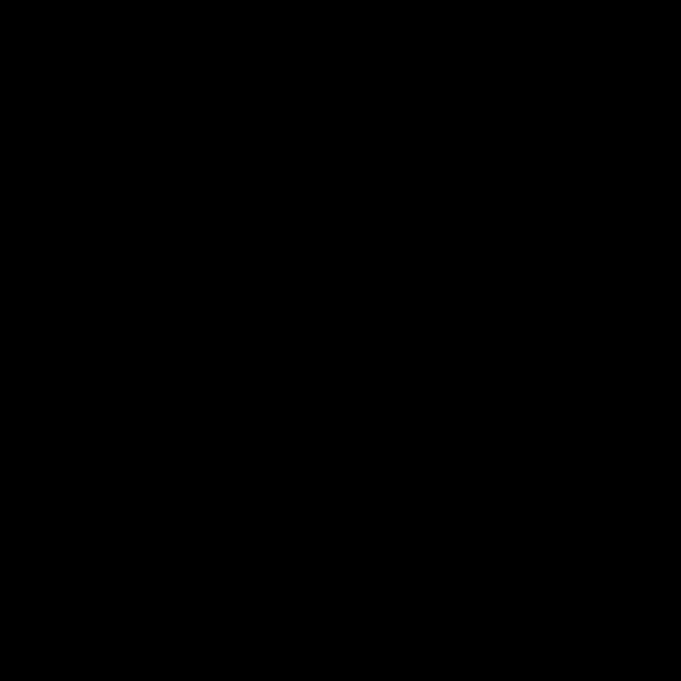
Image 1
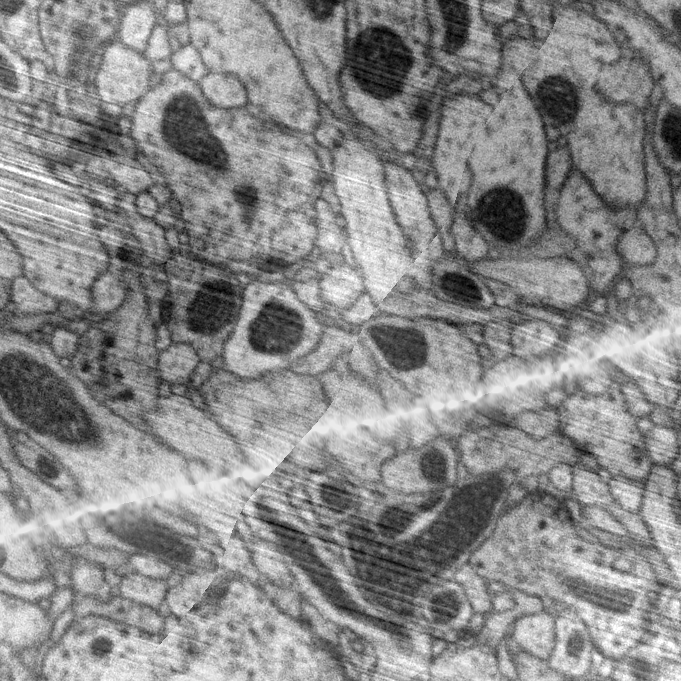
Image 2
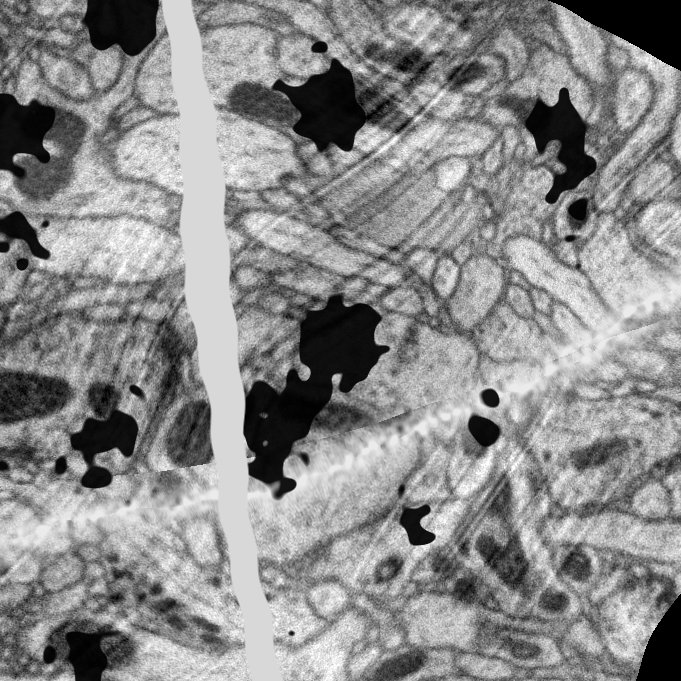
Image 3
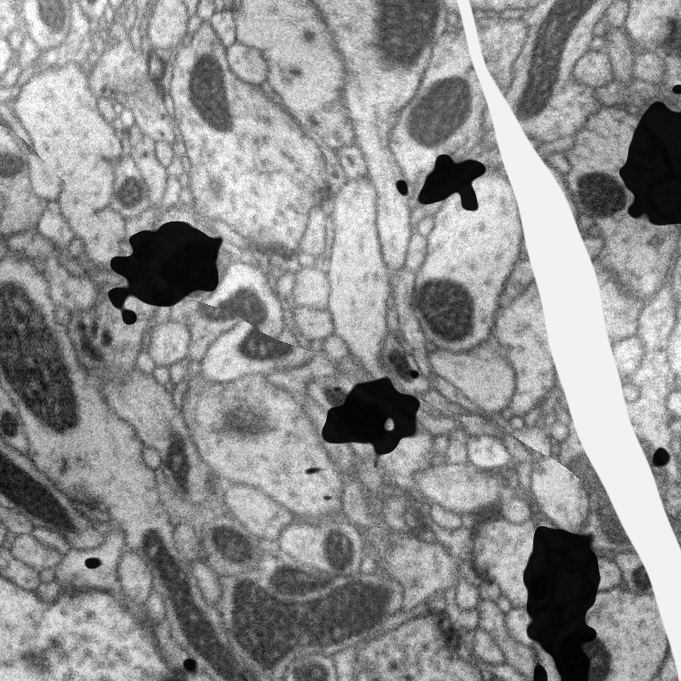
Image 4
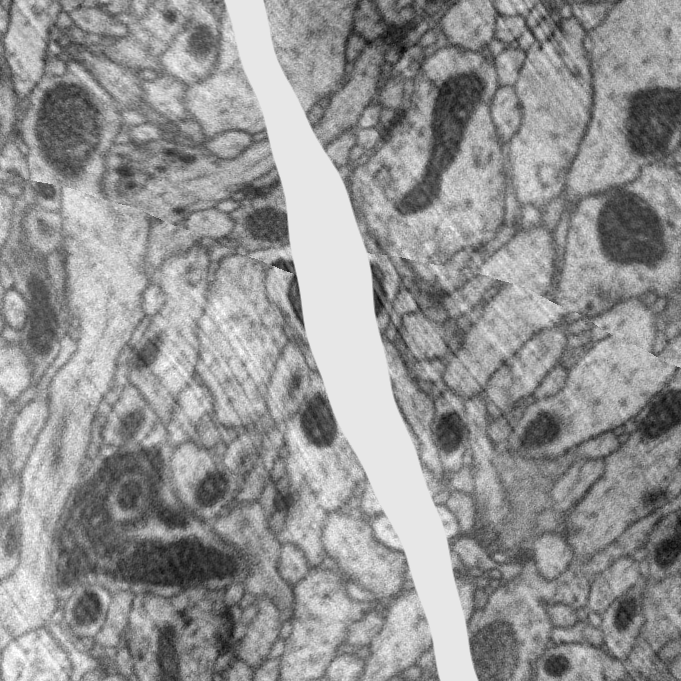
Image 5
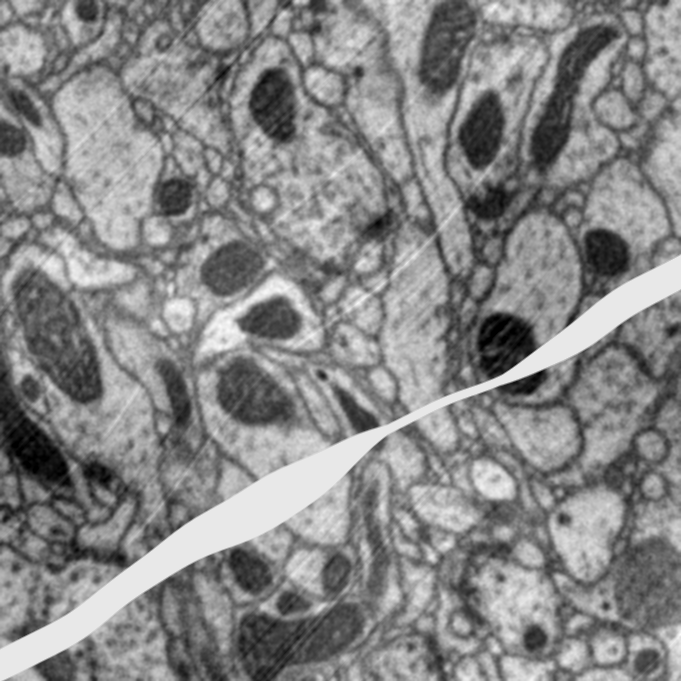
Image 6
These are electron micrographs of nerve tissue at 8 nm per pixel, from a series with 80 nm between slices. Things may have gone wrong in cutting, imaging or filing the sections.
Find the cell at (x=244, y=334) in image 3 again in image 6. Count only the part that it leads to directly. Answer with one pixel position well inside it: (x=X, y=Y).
(x=361, y=310)

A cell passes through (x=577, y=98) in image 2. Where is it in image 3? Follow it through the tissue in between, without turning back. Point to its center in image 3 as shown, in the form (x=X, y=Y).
(x=228, y=68)

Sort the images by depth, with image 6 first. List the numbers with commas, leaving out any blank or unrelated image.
6, 4, 2, 5, 3

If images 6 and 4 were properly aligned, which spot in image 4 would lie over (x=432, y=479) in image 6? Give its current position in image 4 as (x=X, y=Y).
(x=429, y=459)

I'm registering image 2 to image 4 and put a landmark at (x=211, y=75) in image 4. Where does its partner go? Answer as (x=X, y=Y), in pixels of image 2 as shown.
(x=186, y=112)

